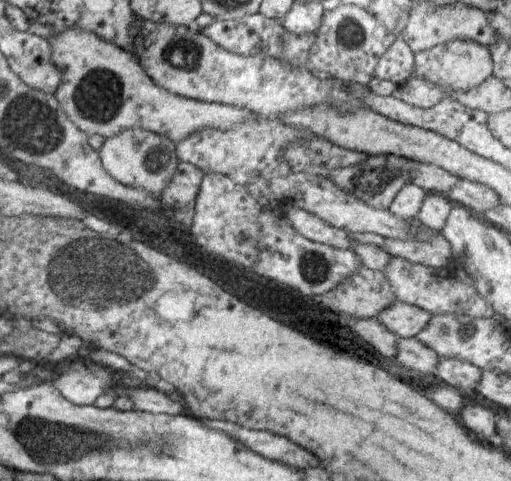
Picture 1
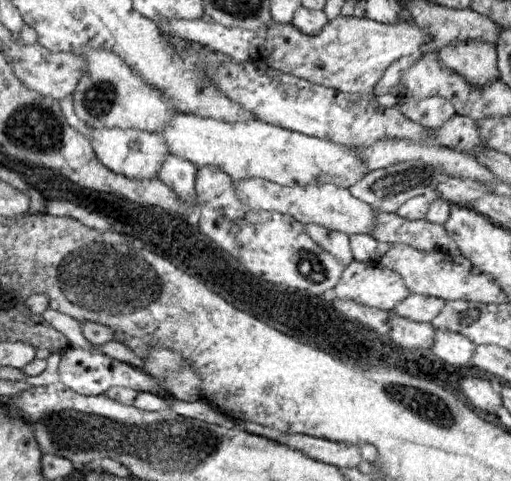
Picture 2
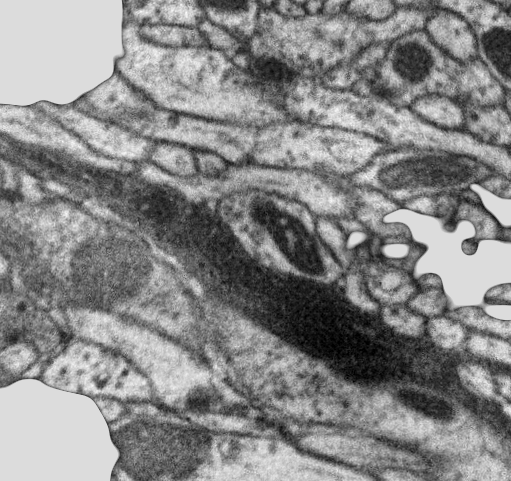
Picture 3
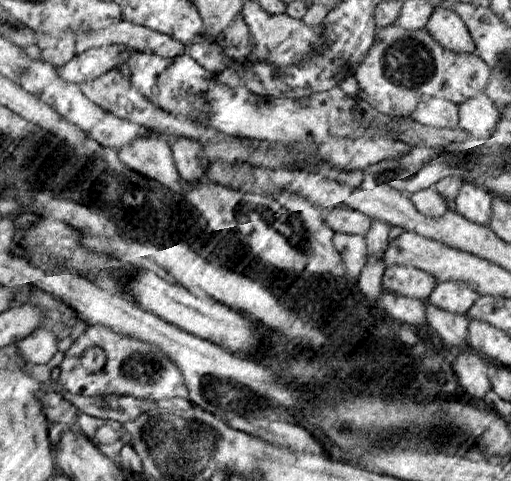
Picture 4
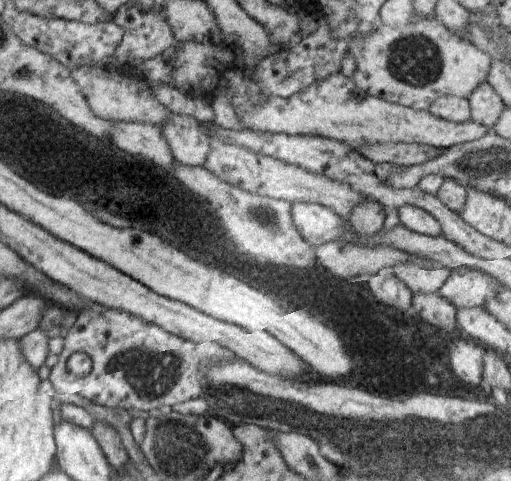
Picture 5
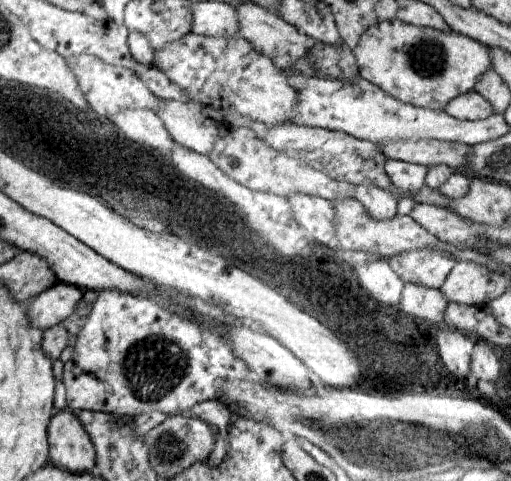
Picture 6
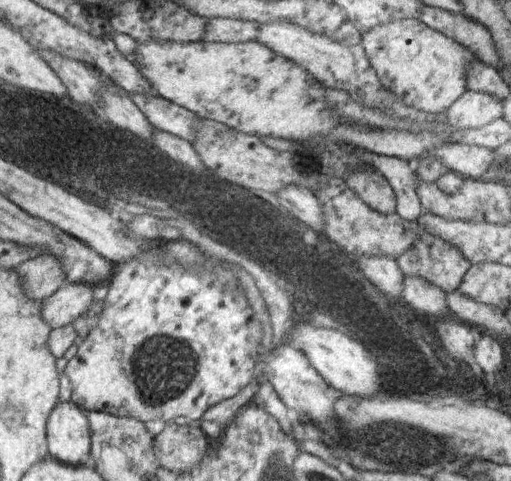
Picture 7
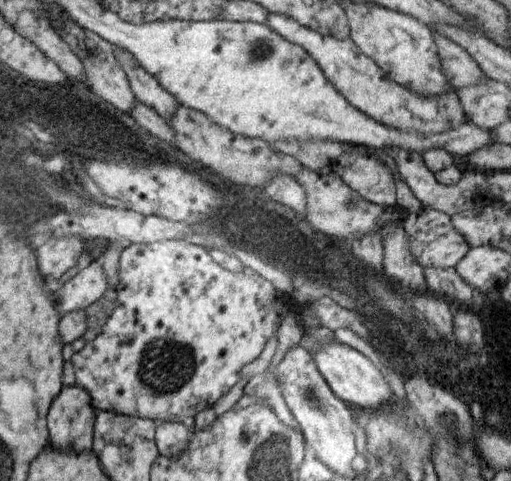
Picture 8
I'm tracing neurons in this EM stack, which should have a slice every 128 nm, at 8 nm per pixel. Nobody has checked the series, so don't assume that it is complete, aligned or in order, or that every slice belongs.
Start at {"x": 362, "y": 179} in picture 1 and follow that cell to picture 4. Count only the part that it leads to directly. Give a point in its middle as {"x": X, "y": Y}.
{"x": 472, "y": 161}

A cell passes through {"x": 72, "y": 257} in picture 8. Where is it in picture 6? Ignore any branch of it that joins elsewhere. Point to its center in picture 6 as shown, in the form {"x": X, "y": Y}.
{"x": 27, "y": 275}

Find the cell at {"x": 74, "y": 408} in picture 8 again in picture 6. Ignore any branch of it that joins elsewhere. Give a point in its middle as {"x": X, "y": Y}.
{"x": 71, "y": 448}

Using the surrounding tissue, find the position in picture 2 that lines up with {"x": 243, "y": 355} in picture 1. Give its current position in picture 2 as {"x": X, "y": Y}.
{"x": 252, "y": 361}

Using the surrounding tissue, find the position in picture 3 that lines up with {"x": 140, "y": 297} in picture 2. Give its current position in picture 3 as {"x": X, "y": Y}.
{"x": 140, "y": 286}

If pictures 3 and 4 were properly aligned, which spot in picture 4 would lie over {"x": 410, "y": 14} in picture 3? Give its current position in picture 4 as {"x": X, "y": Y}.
{"x": 404, "y": 17}

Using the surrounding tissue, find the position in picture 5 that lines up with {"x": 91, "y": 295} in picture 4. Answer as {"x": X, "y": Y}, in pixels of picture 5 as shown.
{"x": 72, "y": 300}

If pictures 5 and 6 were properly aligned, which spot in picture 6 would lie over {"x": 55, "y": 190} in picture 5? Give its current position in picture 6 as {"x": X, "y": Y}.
{"x": 63, "y": 188}

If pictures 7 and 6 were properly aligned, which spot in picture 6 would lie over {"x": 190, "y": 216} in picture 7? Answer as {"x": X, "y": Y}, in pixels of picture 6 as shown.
{"x": 188, "y": 218}

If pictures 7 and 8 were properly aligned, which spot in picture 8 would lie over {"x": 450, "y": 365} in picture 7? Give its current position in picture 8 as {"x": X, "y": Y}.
{"x": 436, "y": 363}

